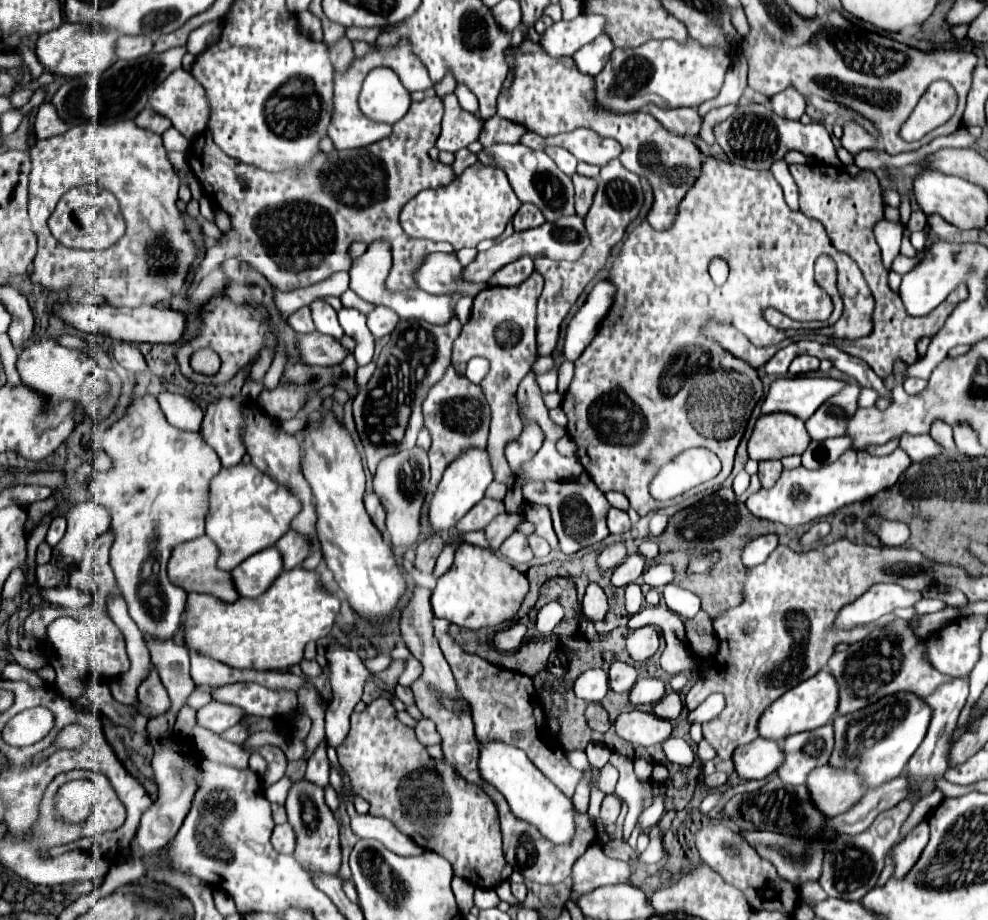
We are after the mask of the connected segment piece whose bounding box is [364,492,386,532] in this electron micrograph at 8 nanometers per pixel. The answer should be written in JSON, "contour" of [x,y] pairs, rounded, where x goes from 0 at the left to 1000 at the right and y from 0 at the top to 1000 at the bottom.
{"contour":[[[381,535],[370,537],[370,539],[368,539],[368,548],[370,548],[370,554],[372,554],[377,567],[381,570],[381,574],[383,574],[385,578],[389,578],[389,576],[391,576],[391,572],[389,572],[389,561],[391,561],[391,557],[389,557],[389,552],[387,552],[387,548],[385,548],[385,541],[381,541]]]}

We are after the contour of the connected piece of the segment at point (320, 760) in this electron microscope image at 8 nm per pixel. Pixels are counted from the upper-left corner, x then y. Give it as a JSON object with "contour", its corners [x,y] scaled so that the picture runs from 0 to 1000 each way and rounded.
{"contour":[[[326,804],[312,824],[312,837],[308,846],[322,854],[332,854],[332,843],[334,843],[334,828],[330,822],[330,807]]]}

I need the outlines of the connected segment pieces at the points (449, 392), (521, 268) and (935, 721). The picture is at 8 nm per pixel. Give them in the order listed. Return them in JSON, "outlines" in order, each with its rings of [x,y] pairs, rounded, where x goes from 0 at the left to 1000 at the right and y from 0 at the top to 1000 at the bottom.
{"outlines":[[[[453,398],[449,411],[437,420],[433,430],[427,439],[429,463],[435,470],[437,485],[435,485],[435,509],[437,509],[437,530],[443,528],[449,511],[453,504],[474,485],[490,485],[494,478],[494,463],[496,463],[496,443],[484,417],[478,417],[472,409],[464,409],[460,398]]],[[[526,280],[516,285],[514,289],[508,289],[498,302],[496,302],[496,311],[522,311],[526,307],[530,307],[530,302],[534,302],[534,298],[538,298],[540,287],[538,280]]],[[[966,737],[964,741],[951,746],[943,757],[937,759],[937,763],[943,767],[945,776],[943,776],[943,785],[941,785],[941,791],[939,791],[939,798],[937,798],[935,807],[931,809],[931,813],[927,815],[927,820],[921,824],[921,828],[917,833],[917,839],[923,843],[923,850],[929,852],[929,859],[931,859],[931,861],[923,863],[921,870],[927,872],[935,863],[943,861],[945,859],[945,846],[953,846],[955,839],[960,837],[957,822],[960,822],[960,815],[964,813],[964,796],[968,791],[970,776],[978,765],[978,759],[980,759],[980,739],[976,739],[976,737]]]]}

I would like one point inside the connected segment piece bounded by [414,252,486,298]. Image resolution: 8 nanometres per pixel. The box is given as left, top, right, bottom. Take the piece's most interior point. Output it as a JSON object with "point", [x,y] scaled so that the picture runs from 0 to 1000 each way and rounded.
{"point":[442,298]}

